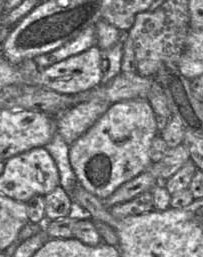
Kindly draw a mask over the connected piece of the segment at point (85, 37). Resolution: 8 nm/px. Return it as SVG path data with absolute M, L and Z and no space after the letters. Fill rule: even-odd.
M90 26L61 47L51 52L37 55L33 59L39 69L44 69L95 45L97 45L96 28L95 26Z

